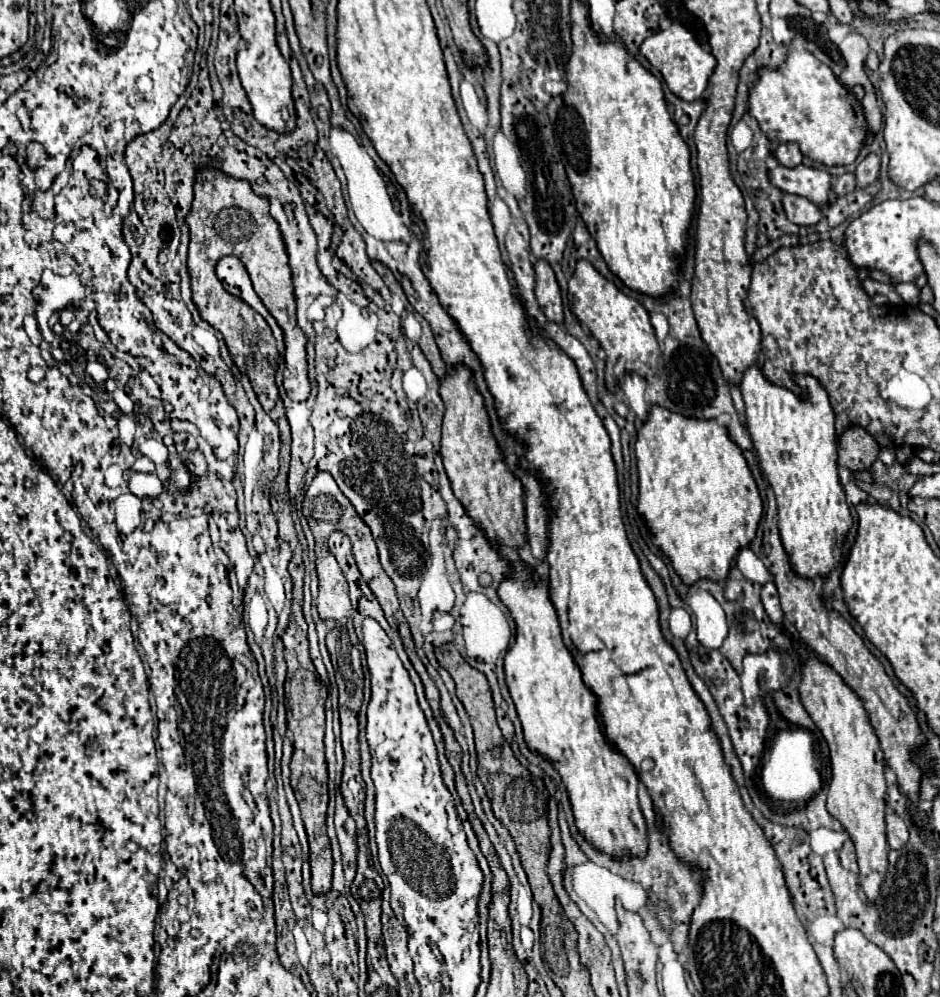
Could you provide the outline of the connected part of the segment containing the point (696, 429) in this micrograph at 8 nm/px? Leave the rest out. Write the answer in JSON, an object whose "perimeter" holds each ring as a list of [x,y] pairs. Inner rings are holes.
{"perimeter":[[[652,407],[648,421],[638,431],[636,459],[640,475],[638,513],[646,519],[654,545],[670,559],[684,585],[690,587],[700,579],[724,581],[736,555],[754,541],[762,517],[762,499],[738,445],[726,437],[726,429],[716,421],[690,421],[690,417]]]}

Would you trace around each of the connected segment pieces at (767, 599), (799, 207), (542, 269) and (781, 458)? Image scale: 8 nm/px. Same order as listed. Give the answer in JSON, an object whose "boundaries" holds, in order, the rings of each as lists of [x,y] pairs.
{"boundaries":[[[[766,581],[762,585],[762,603],[764,603],[764,609],[766,609],[768,617],[780,627],[782,625],[782,609],[780,609],[776,585],[772,581]]],[[[784,193],[782,205],[784,205],[788,219],[794,221],[796,225],[816,225],[822,219],[820,207],[814,205],[812,201],[808,201],[806,197]]],[[[538,259],[534,263],[534,271],[536,271],[536,299],[538,299],[544,315],[554,323],[562,323],[562,319],[564,319],[562,297],[560,297],[560,289],[558,289],[554,271],[550,269],[550,265],[544,259]]],[[[758,367],[748,369],[740,383],[742,397],[746,403],[746,427],[752,437],[754,449],[760,457],[762,471],[770,487],[776,493],[778,529],[780,529],[782,545],[790,559],[792,571],[804,579],[814,579],[814,577],[826,579],[836,569],[836,565],[842,561],[842,543],[852,527],[852,515],[846,505],[844,489],[838,477],[838,465],[836,465],[838,453],[836,453],[836,433],[834,433],[836,415],[832,411],[828,395],[818,385],[818,381],[810,375],[798,375],[794,379],[800,387],[806,389],[804,401],[792,391],[788,391],[786,387],[768,383]]]]}

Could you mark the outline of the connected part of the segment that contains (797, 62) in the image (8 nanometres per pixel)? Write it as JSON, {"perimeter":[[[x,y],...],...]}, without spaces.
{"perimeter":[[[800,35],[788,45],[788,59],[780,69],[760,69],[760,81],[750,91],[748,113],[756,117],[772,143],[794,141],[806,157],[826,167],[854,163],[868,131],[862,105],[854,93],[840,83],[828,65],[804,49]]]}

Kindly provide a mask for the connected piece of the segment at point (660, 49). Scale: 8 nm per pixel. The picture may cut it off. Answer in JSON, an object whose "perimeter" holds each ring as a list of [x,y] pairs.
{"perimeter":[[[678,23],[670,25],[664,31],[658,31],[658,33],[650,35],[640,45],[640,55],[646,57],[648,63],[656,71],[660,71],[660,75],[664,77],[668,89],[676,97],[680,97],[680,99],[684,99],[688,103],[702,97],[702,93],[704,93],[704,89],[708,85],[708,79],[710,79],[710,73],[714,71],[714,57],[708,51],[704,51],[704,47],[696,41],[696,37],[686,27],[682,27]]]}

